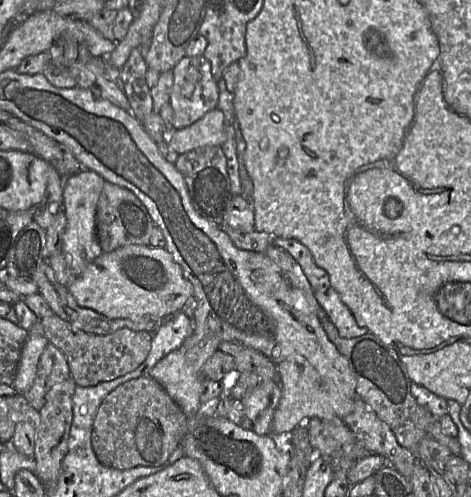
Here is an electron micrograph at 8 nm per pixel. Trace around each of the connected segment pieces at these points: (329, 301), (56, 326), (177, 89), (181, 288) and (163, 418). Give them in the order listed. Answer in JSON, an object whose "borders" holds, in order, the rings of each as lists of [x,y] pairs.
{"borders":[[[[276,237],[274,246],[286,251],[301,267],[315,299],[326,312],[342,338],[354,338],[369,332],[357,324],[351,310],[341,300],[338,292],[331,286],[328,274],[318,267],[310,251],[295,239]]],[[[56,314],[42,318],[39,322],[48,341],[60,349],[65,355],[70,375],[78,386],[94,386],[101,382],[114,380],[135,370],[145,361],[151,348],[152,333],[149,332],[120,329],[107,335],[95,335],[75,328]]],[[[183,57],[172,69],[174,81],[169,103],[173,109],[172,129],[188,127],[202,118],[208,111],[217,108],[219,88],[213,78],[211,64],[204,57]]],[[[125,245],[117,248],[112,252],[102,252],[94,261],[87,265],[83,273],[75,277],[71,284],[67,287],[68,291],[81,307],[94,310],[95,312],[107,318],[136,318],[136,317],[152,317],[158,319],[159,324],[162,323],[162,318],[176,314],[183,310],[185,304],[194,300],[194,289],[192,284],[184,277],[181,267],[174,261],[172,255],[165,248],[153,248],[147,245]]],[[[149,376],[125,382],[111,391],[96,414],[91,443],[99,462],[119,470],[136,466],[159,466],[178,448],[188,429],[188,418],[165,389]]]]}

